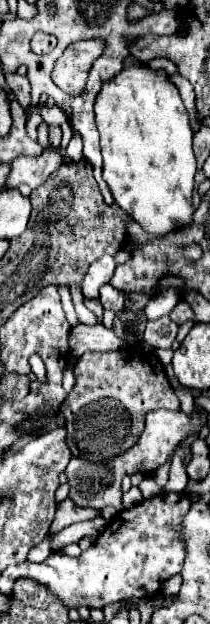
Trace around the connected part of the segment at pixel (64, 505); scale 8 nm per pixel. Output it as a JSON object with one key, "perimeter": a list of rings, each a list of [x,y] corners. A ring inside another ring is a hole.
{"perimeter":[[[66,498],[66,500],[62,500],[62,502],[58,504],[58,508],[56,508],[56,516],[54,516],[52,524],[50,524],[50,534],[60,532],[62,528],[66,528],[66,526],[70,526],[70,524],[74,524],[74,522],[92,520],[92,518],[96,518],[96,516],[100,516],[100,510],[76,506],[72,500]]]}

